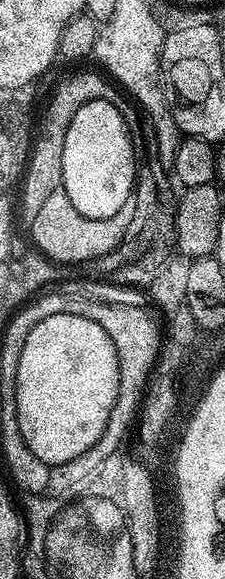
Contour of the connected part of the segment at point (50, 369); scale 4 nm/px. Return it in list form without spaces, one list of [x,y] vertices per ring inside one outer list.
[[[51,314],[51,318],[43,318],[43,322],[39,322],[39,326],[35,326],[35,330],[31,330],[31,334],[27,334],[27,342],[23,342],[23,352],[19,354],[17,425],[23,434],[23,442],[27,442],[31,454],[45,466],[59,465],[79,458],[84,451],[96,444],[96,440],[102,434],[104,426],[107,424],[108,414],[111,412],[111,406],[115,403],[118,389],[119,362],[115,354],[115,346],[111,342],[111,338],[107,338],[107,330],[103,330],[103,326],[99,326],[99,322],[91,322],[91,318],[83,318],[79,314]]]

